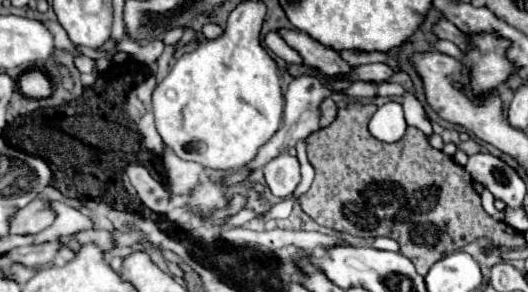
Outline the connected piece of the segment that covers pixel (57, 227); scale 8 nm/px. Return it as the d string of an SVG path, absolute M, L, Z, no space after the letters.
M50 202L52 208L58 212L58 224L52 224L50 228L44 230L42 234L42 240L44 242L50 242L50 240L56 240L60 236L70 236L70 234L78 234L82 230L90 230L94 226L92 218L82 214L80 210L74 210L74 208L68 208L64 206L62 202Z

